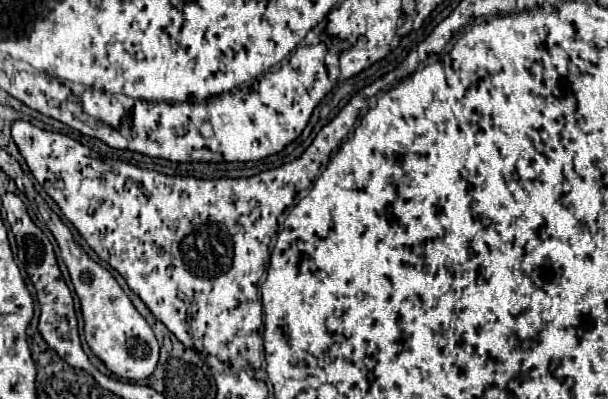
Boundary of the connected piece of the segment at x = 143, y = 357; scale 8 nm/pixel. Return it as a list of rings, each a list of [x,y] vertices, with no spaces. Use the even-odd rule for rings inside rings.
[[[52,213],[48,221],[48,229],[52,231],[60,251],[62,259],[68,267],[70,279],[74,283],[74,291],[82,305],[82,317],[84,317],[84,337],[92,353],[118,377],[140,381],[152,375],[158,363],[158,341],[154,337],[152,327],[146,323],[146,319],[136,311],[128,295],[122,291],[114,275],[92,261],[88,253],[74,243],[70,229],[62,223],[58,215]]]

